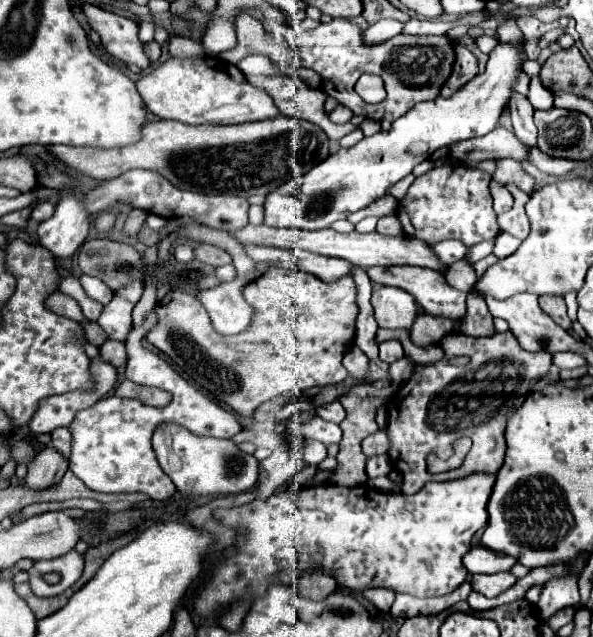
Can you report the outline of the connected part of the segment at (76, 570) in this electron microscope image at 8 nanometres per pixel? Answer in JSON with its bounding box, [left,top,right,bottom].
[29,550,85,596]

